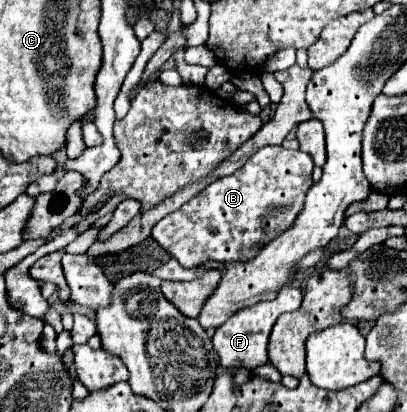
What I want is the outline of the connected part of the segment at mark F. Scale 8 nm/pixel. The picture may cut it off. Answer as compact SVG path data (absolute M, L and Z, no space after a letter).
M282 287L280 295L274 299L274 301L262 301L262 303L256 303L248 309L242 309L238 311L236 315L232 315L224 325L220 325L212 337L212 343L214 343L214 351L218 353L220 357L220 365L224 369L256 369L260 365L266 365L268 363L268 355L266 355L266 347L268 347L268 335L276 323L276 319L282 315L282 313L288 313L288 311L296 311L300 305L302 305L302 291L296 289L296 287Z

